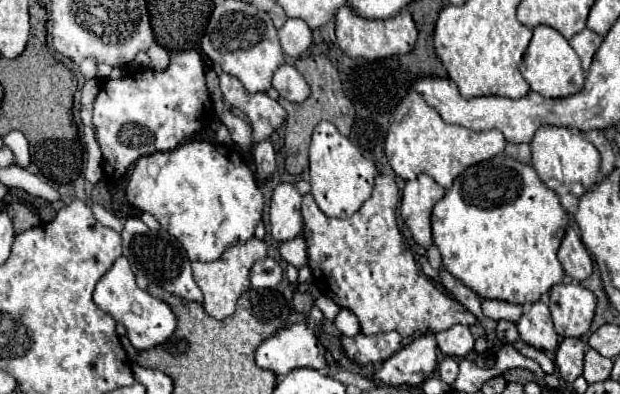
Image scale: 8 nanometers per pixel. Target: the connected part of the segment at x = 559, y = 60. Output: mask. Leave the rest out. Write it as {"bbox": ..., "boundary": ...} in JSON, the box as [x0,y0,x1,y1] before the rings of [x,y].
{"bbox":[520,26,584,98],"boundary":[[[536,26],[534,36],[520,62],[520,72],[534,92],[544,98],[564,98],[582,90],[584,70],[580,66],[578,54],[572,50],[568,40],[550,26]]]}

